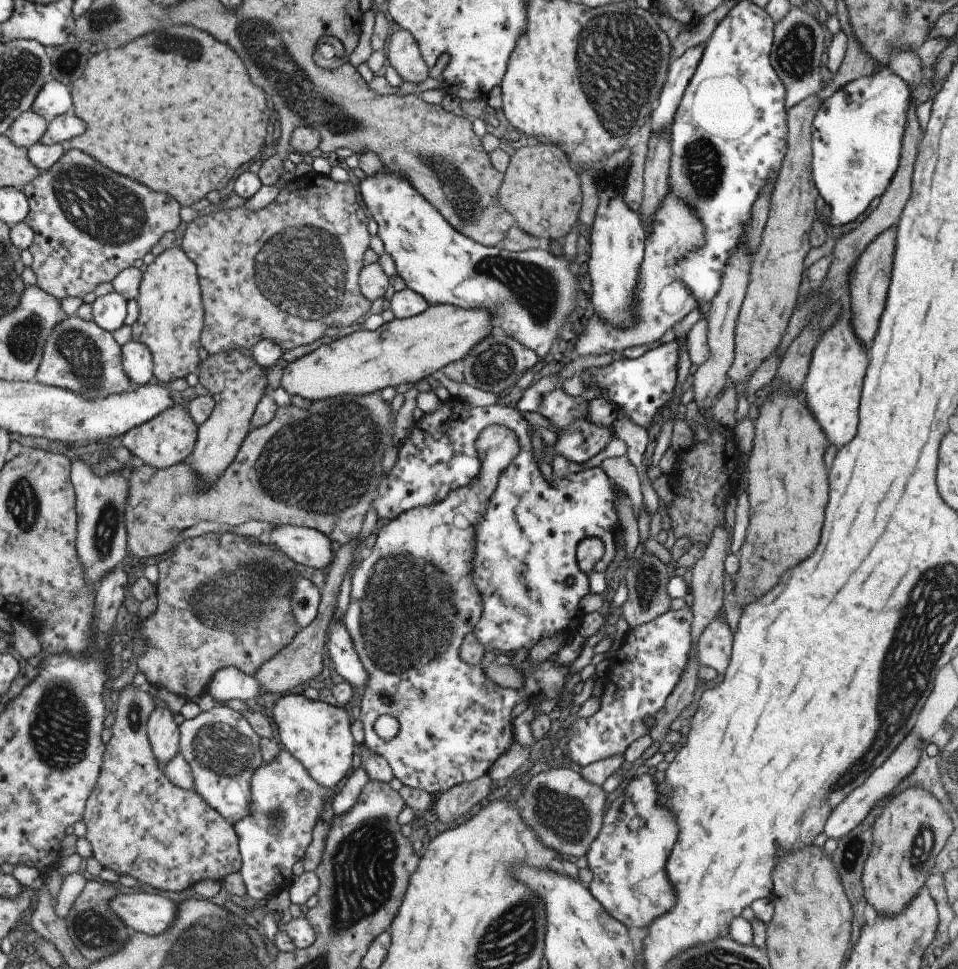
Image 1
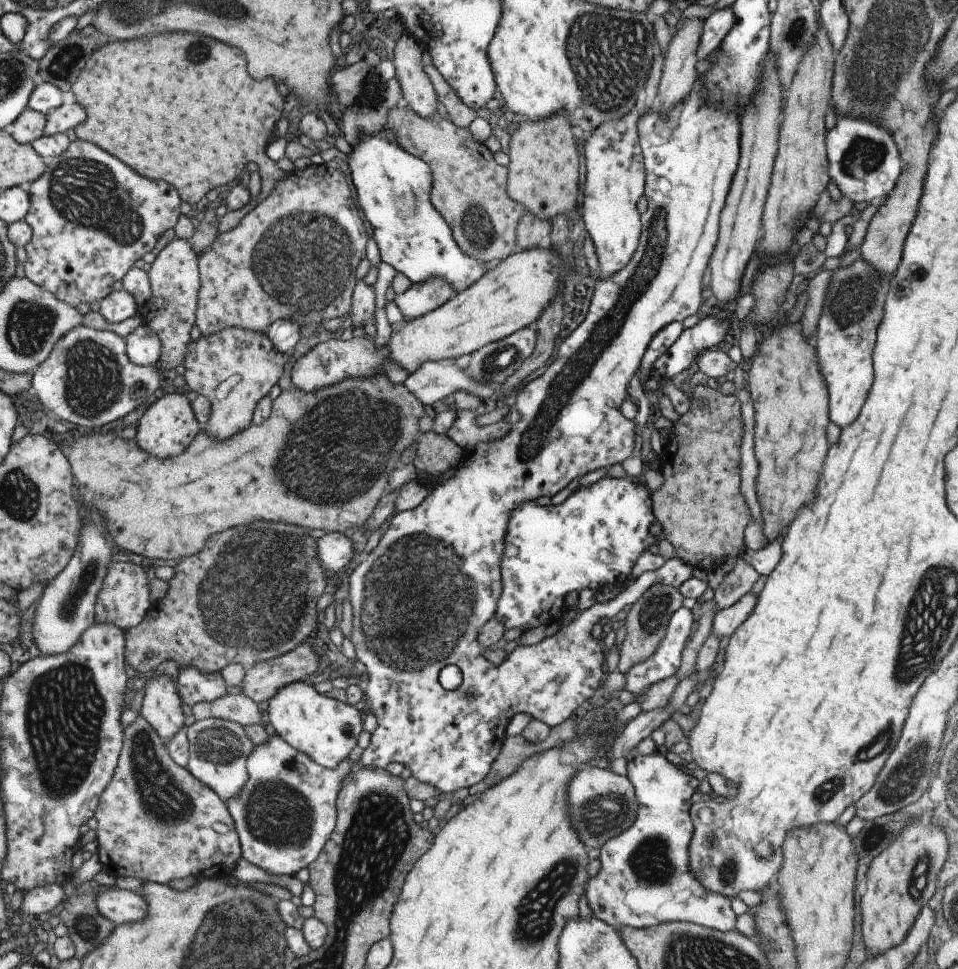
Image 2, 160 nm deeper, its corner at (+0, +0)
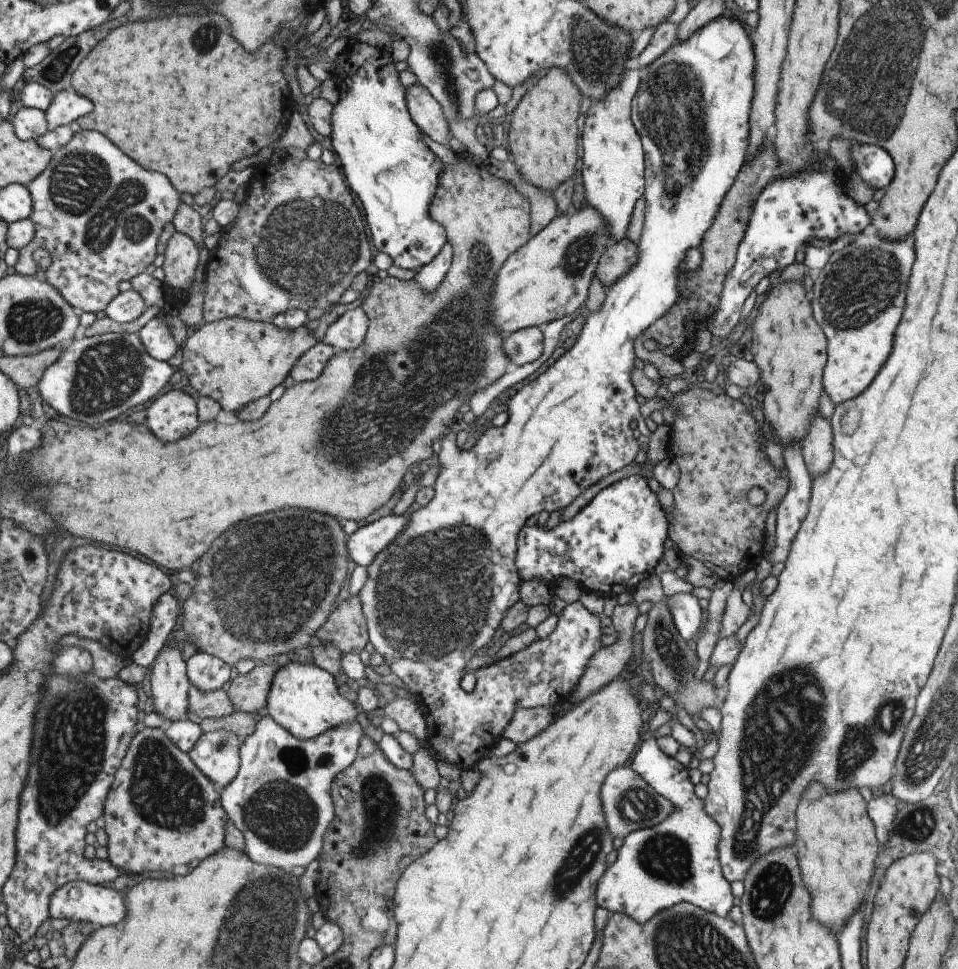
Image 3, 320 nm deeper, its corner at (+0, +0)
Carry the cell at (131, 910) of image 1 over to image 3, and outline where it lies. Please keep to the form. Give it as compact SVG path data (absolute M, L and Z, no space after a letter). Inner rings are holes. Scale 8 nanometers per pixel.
M71 881L55 889L48 902L48 911L51 918L67 918L69 921L83 921L105 926L105 924L117 924L123 914L123 900L119 892L105 886L94 885L85 881Z

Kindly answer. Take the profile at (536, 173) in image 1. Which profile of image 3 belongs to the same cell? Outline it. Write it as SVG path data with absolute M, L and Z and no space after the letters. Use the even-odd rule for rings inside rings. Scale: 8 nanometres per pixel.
M549 68L530 86L512 110L508 144L514 166L525 182L551 192L575 175L577 162L577 116L581 92L561 68Z

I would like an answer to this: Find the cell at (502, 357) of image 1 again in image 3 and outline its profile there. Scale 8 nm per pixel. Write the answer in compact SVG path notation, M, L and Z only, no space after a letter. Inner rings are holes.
M523 327L505 335L503 352L516 367L536 361L543 352L543 333L538 327Z

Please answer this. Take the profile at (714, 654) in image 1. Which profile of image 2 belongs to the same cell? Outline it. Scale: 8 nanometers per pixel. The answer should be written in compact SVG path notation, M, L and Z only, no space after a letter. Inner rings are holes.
M746 592L731 606L715 613L711 624L711 633L720 640L730 634L749 616L754 609L758 595Z

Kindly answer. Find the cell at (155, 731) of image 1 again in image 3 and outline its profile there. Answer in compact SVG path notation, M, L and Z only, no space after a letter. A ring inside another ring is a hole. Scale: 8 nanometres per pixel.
M167 643L150 664L149 688L153 712L171 721L183 718L187 708L188 675L186 662L175 643Z

